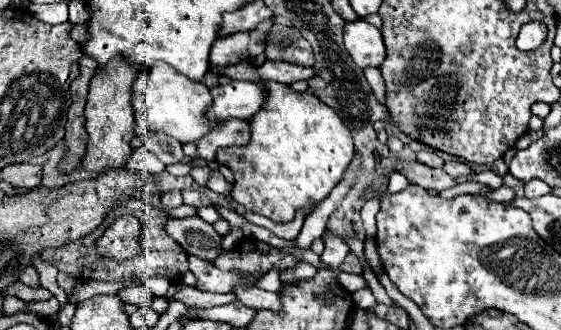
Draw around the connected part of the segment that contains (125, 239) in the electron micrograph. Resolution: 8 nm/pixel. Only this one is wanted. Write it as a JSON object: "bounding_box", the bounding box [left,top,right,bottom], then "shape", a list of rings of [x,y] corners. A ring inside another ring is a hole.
{"bounding_box":[96,214,140,260],"shape":[[[124,214],[96,241],[97,251],[116,260],[132,258],[140,248],[140,227],[140,220],[136,216]]]}

